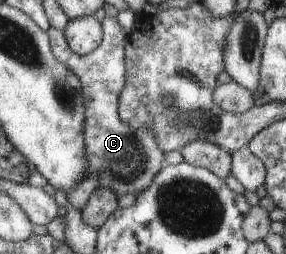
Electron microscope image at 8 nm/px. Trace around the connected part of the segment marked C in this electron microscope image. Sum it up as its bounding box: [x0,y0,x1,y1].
[49,16,165,197]

